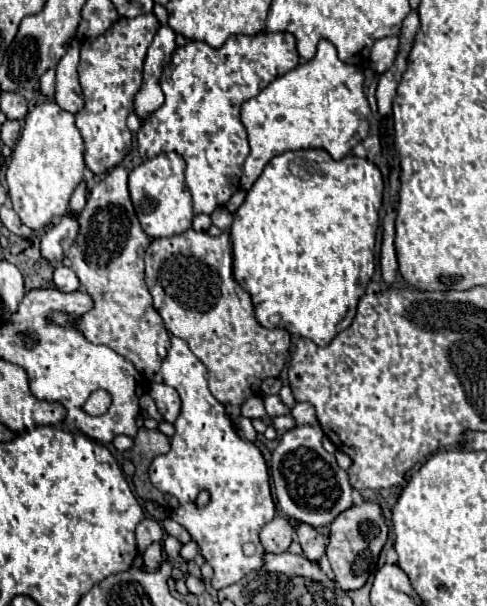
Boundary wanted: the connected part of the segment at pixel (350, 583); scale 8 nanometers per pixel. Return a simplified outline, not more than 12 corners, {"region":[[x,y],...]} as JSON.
{"region":[[375,502],[331,524],[327,558],[341,590],[377,566],[387,524]]}

